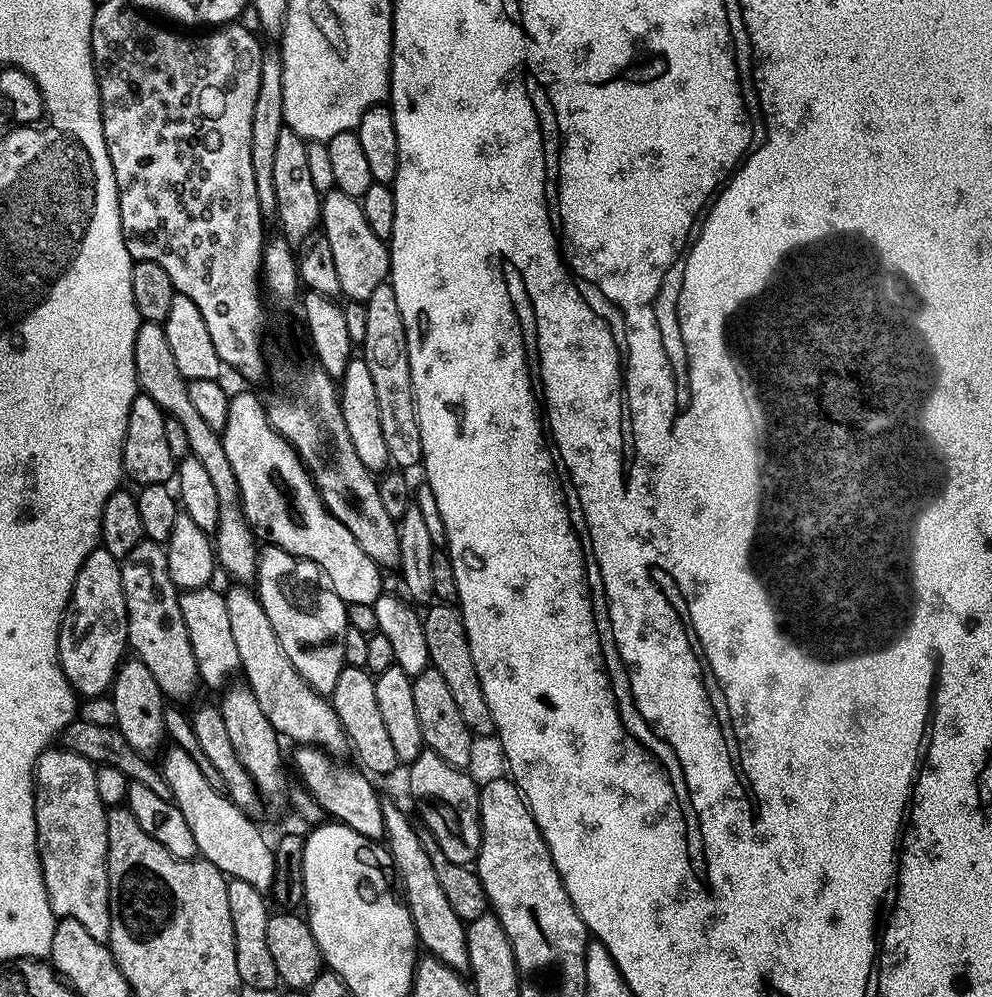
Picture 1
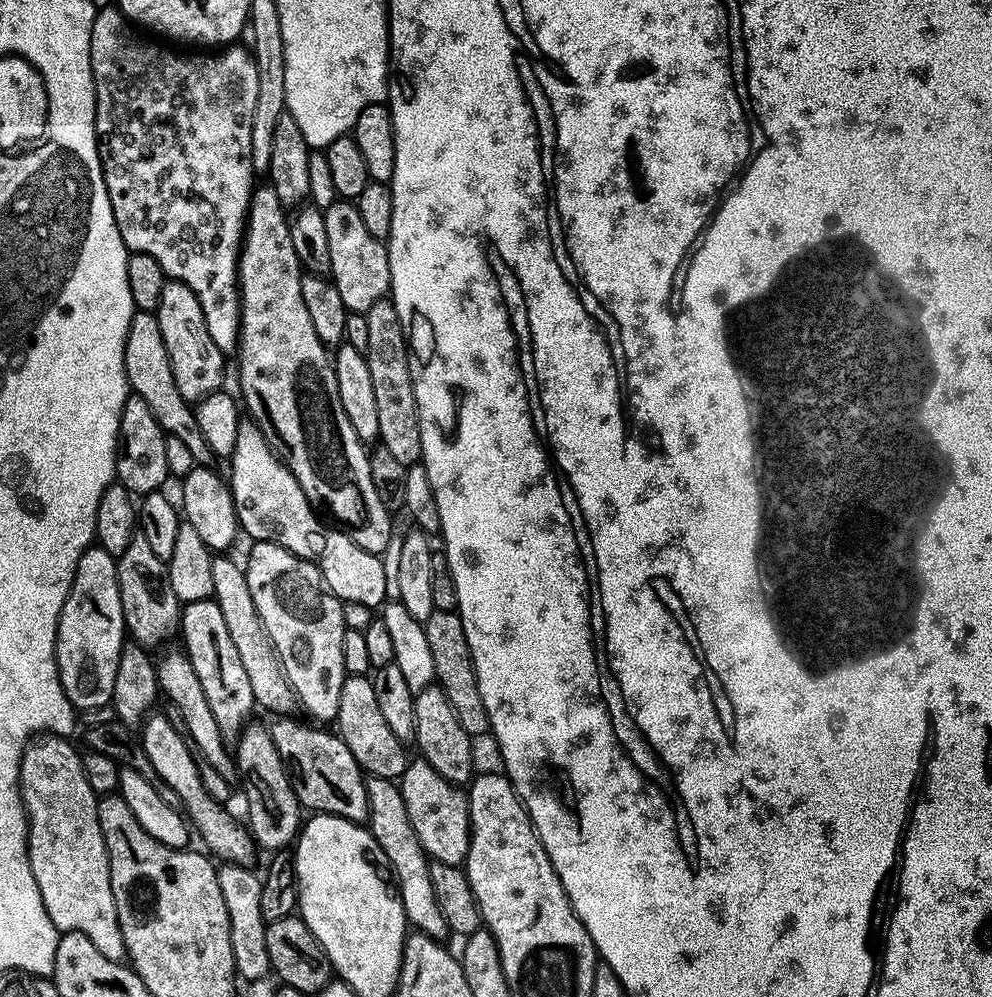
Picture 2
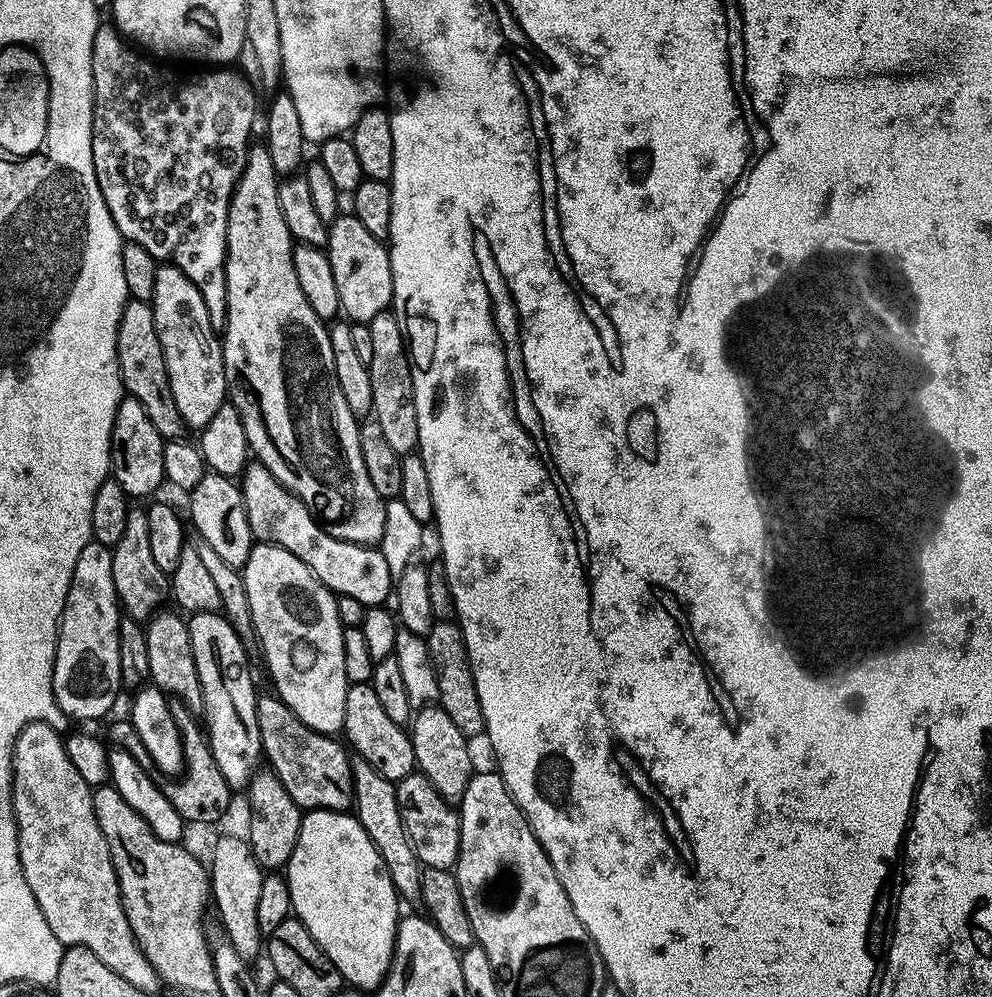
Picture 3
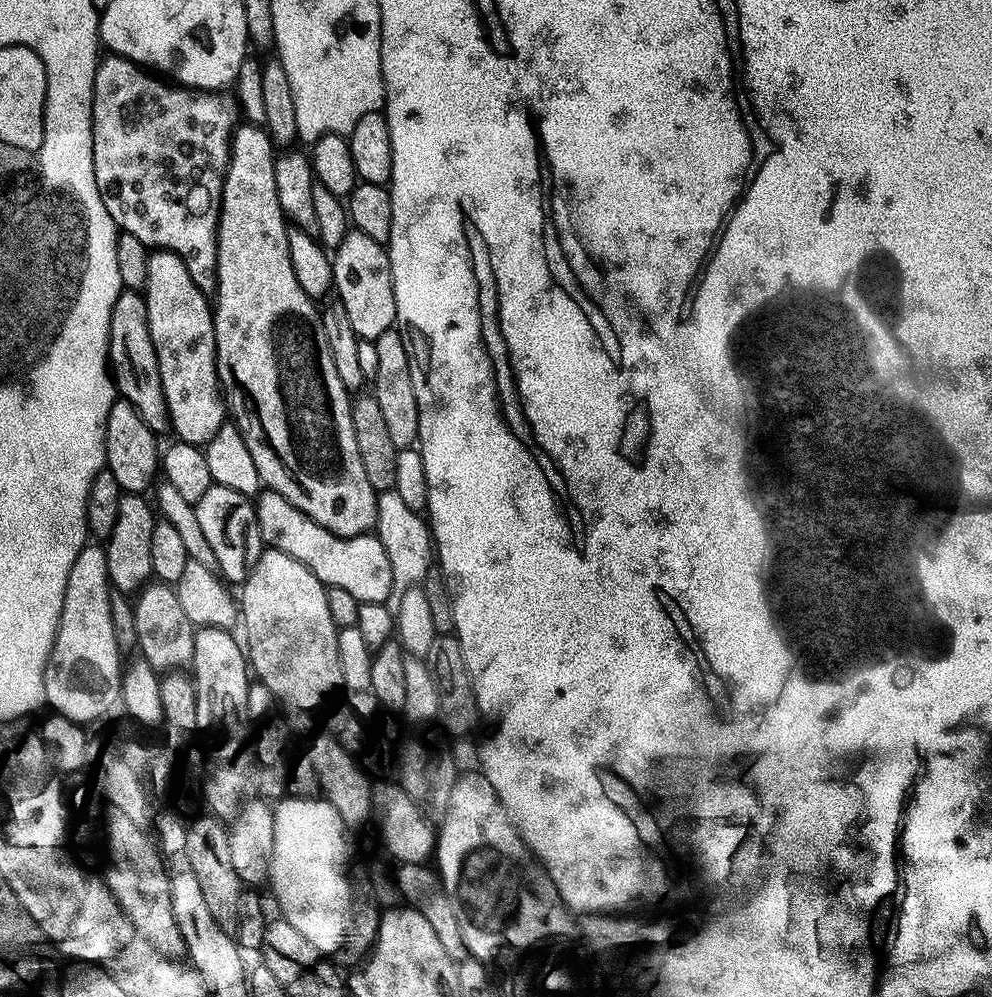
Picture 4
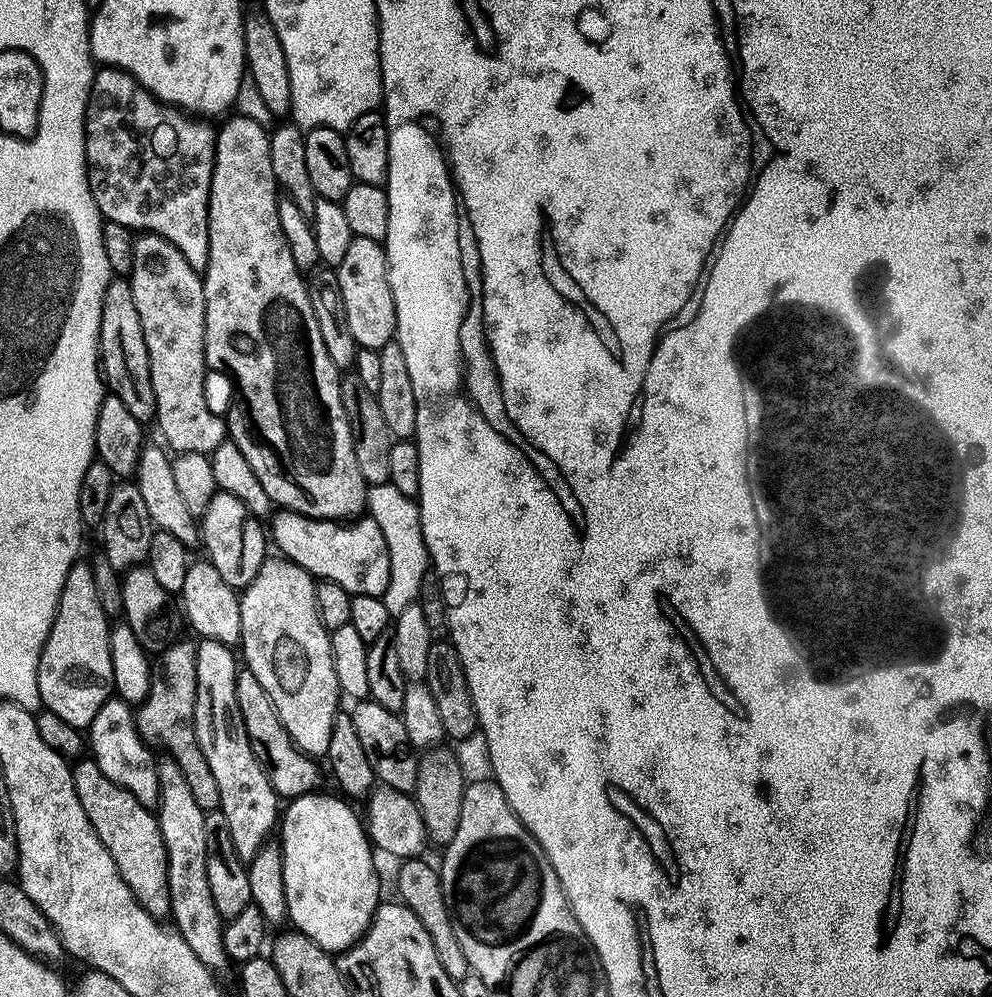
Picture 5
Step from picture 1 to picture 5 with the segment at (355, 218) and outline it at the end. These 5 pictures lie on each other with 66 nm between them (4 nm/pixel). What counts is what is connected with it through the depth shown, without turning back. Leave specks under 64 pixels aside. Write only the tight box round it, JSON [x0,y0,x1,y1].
[335,236,396,348]

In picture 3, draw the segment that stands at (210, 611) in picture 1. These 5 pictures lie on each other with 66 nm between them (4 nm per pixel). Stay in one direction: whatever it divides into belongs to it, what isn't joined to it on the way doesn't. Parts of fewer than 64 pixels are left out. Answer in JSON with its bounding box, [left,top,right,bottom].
[187,612,262,789]

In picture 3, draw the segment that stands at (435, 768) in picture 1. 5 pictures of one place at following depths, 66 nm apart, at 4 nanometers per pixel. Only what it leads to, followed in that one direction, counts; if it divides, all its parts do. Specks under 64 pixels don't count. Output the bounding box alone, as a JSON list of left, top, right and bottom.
[396,770,460,869]

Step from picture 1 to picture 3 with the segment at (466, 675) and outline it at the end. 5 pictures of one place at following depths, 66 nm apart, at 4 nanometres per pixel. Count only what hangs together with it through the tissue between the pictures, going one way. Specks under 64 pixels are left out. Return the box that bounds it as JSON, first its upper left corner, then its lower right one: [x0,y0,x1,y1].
[426,620,486,737]

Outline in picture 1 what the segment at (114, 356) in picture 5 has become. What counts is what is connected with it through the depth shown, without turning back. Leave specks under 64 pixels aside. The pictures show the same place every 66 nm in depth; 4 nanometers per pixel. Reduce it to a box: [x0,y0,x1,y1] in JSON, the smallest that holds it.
[134,323,258,586]

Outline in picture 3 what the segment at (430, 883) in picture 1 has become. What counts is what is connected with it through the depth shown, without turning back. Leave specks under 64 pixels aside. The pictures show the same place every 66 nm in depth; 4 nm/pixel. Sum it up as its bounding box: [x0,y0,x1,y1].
[352,755,422,901]

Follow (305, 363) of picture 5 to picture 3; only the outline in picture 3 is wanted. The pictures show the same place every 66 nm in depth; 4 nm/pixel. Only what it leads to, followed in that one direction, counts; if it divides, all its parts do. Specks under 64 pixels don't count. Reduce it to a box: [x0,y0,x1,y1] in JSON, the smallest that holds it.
[222,142,386,545]

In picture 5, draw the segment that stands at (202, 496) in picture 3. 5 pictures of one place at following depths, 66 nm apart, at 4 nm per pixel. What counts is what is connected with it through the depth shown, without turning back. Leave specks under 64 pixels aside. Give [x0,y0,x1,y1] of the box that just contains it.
[199,490,270,590]

